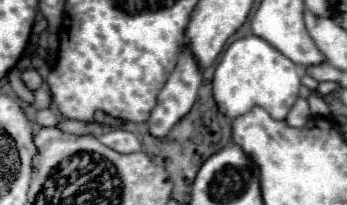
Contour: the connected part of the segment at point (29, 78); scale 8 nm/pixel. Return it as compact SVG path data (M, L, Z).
M29 69L29 71L25 71L21 79L23 79L23 83L25 83L25 85L27 85L31 91L39 89L39 87L41 87L41 83L43 83L41 75L39 75L35 69Z

